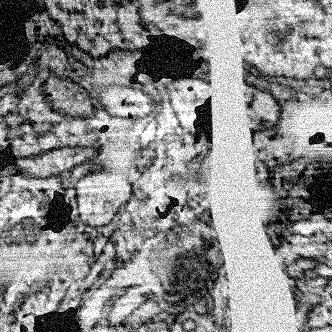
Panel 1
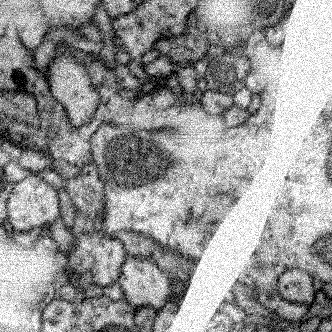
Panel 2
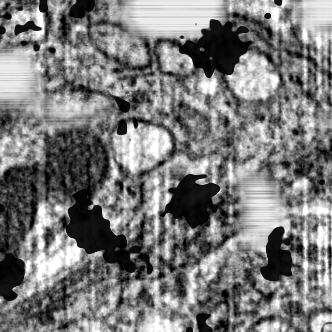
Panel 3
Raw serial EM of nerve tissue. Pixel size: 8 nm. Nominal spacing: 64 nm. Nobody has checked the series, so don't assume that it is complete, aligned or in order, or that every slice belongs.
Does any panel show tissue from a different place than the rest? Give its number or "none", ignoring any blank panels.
2

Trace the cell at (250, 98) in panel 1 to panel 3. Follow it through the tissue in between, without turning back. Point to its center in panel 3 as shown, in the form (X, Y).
(252, 76)

